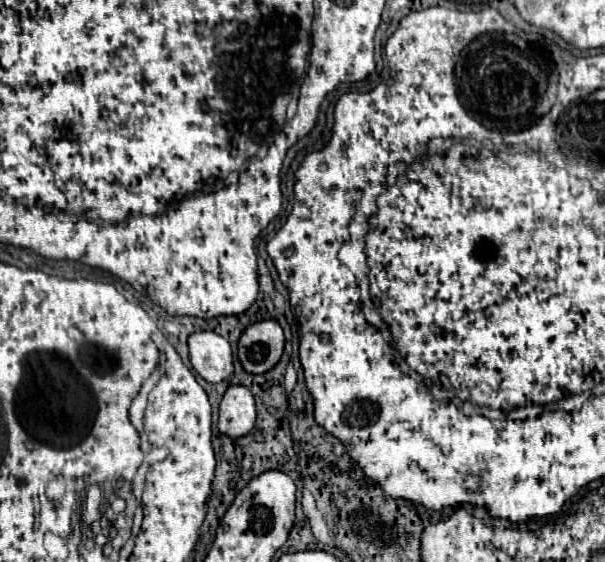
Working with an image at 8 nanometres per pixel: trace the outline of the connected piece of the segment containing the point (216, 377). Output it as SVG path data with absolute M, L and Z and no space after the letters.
M201 331L189 337L189 359L207 383L221 383L233 375L231 345L213 331Z

